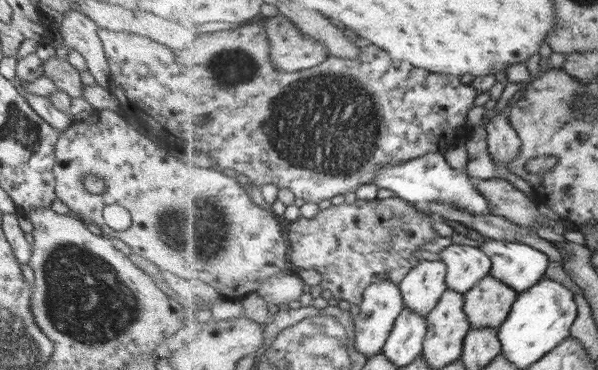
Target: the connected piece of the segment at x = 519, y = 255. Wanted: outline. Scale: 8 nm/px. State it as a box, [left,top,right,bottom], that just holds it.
[480,240,551,293]

